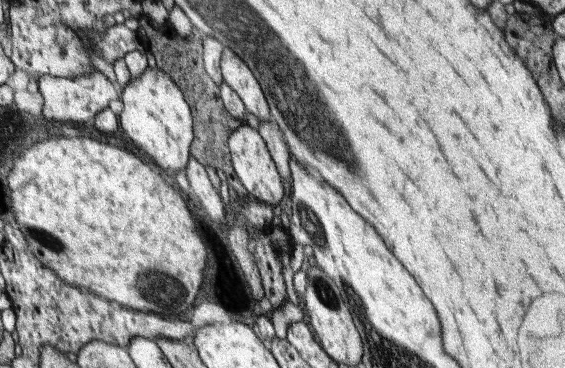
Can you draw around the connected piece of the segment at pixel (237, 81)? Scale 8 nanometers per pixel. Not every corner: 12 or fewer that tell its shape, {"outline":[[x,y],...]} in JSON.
{"outline":[[220,54],[222,82],[244,102],[248,118],[268,120],[268,102],[248,64]]}

